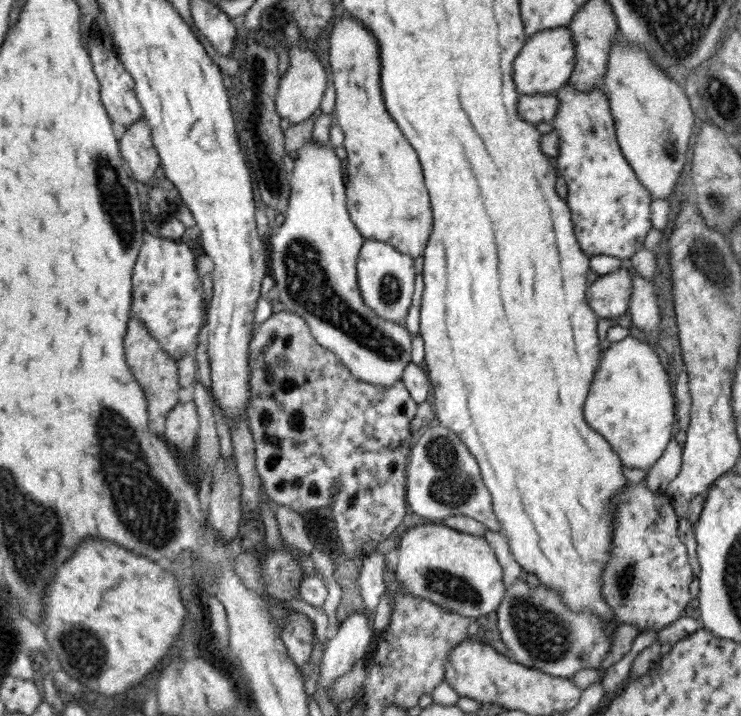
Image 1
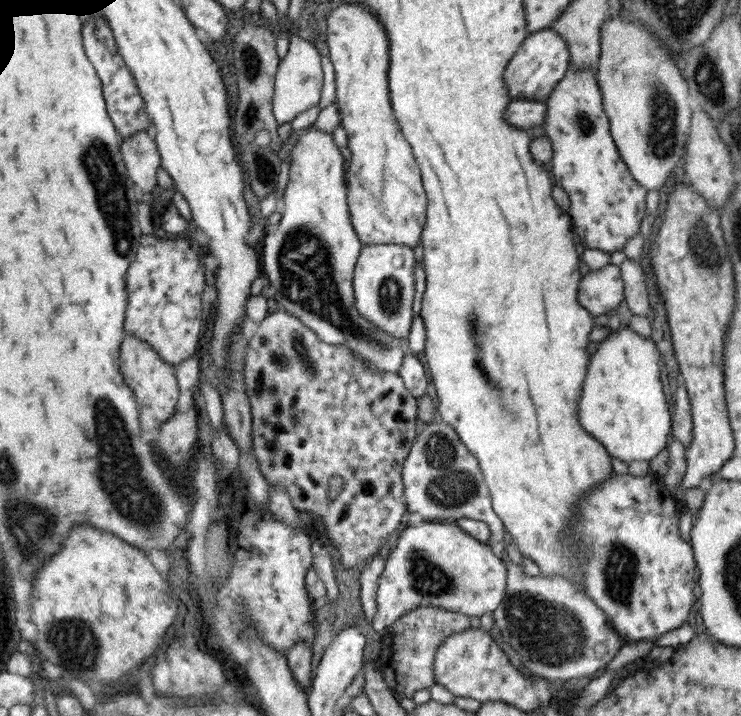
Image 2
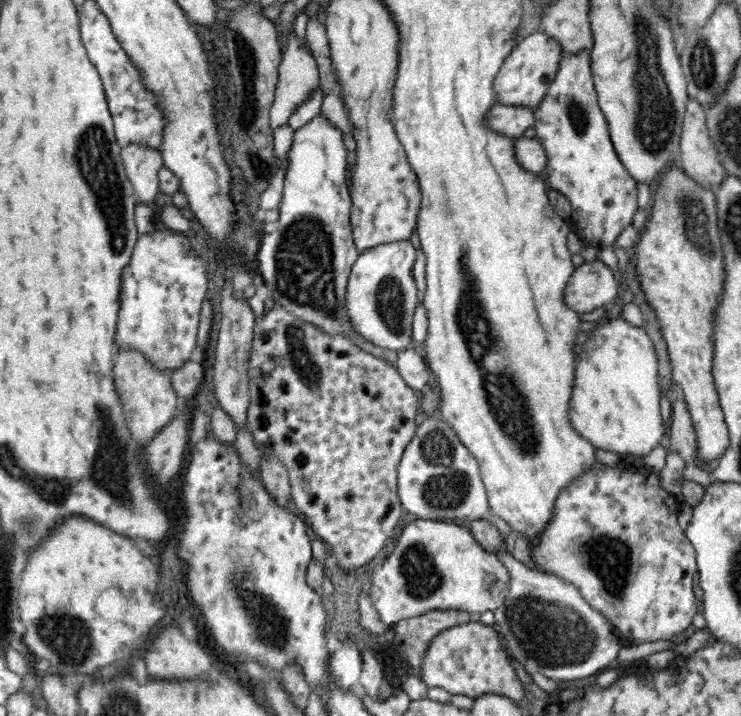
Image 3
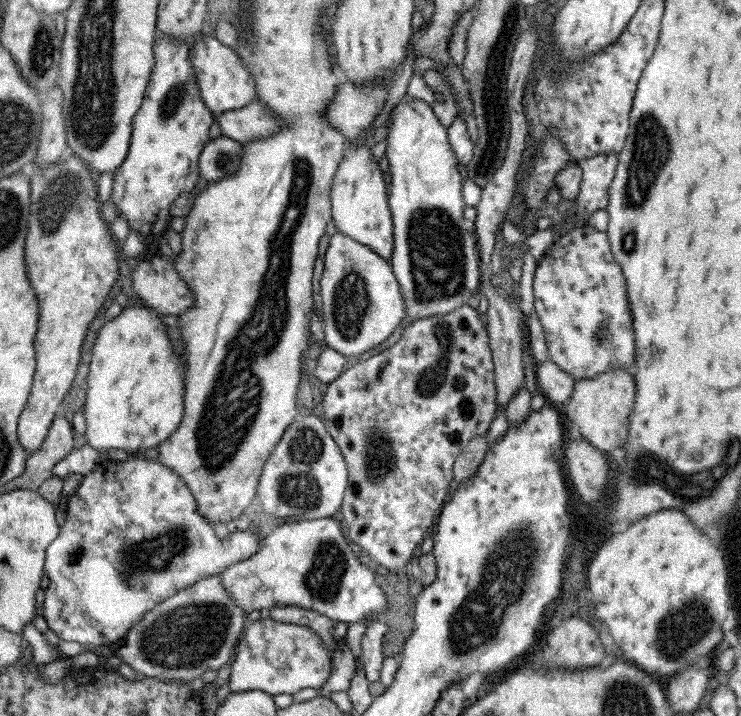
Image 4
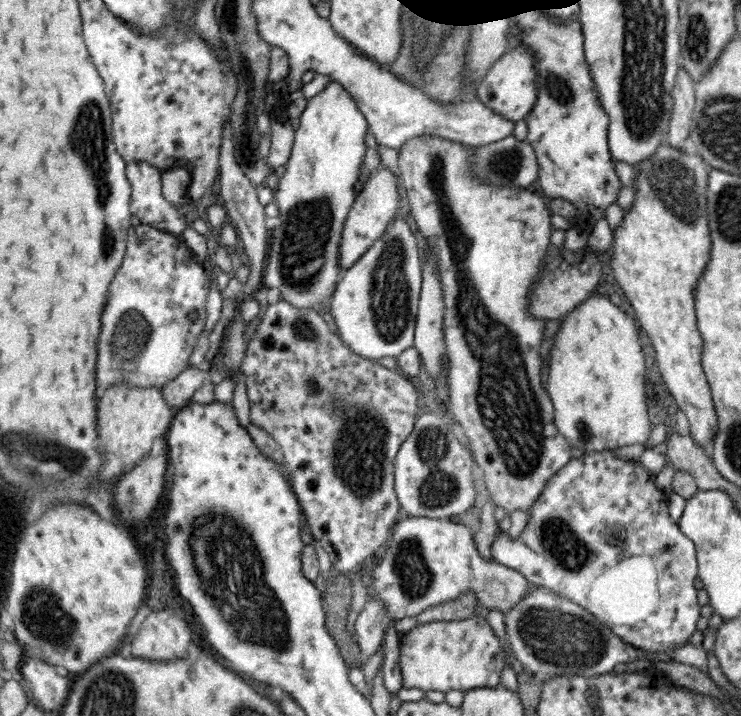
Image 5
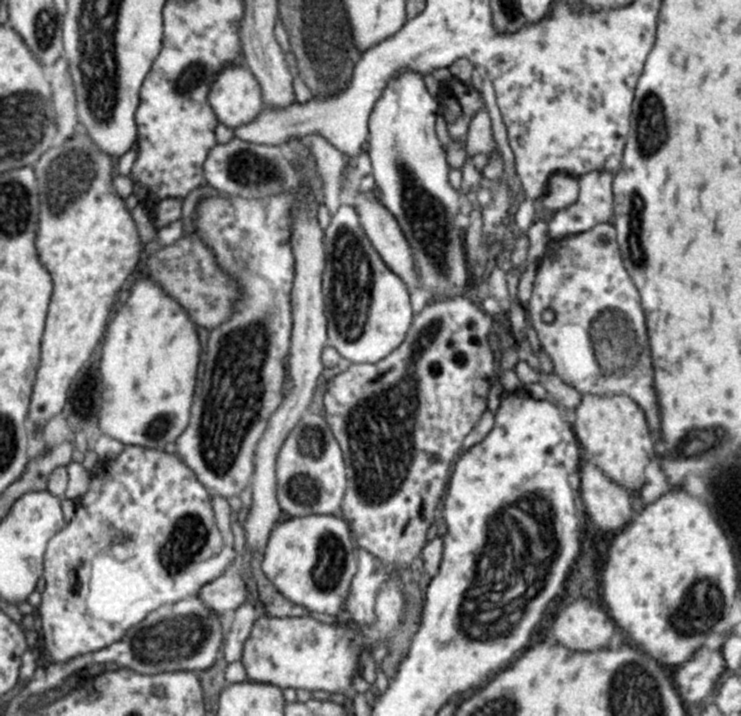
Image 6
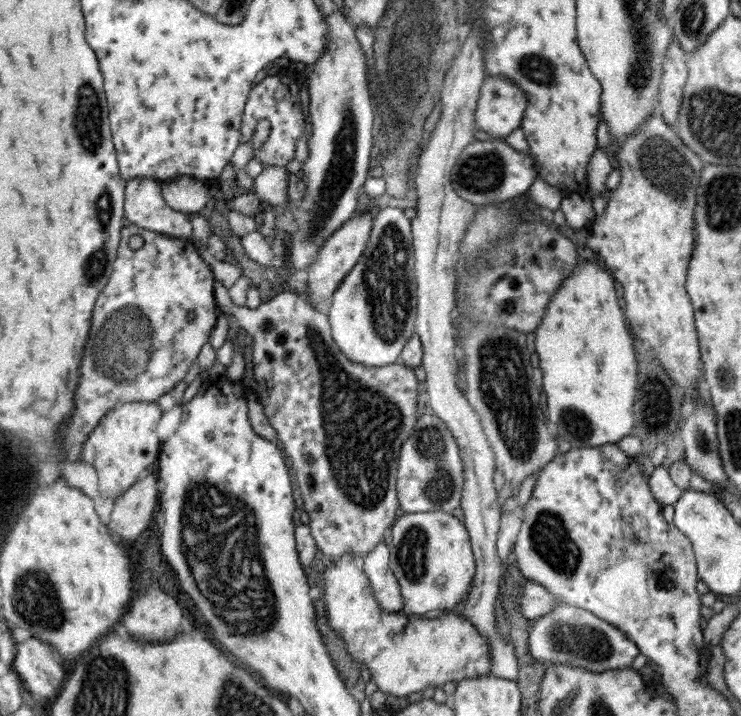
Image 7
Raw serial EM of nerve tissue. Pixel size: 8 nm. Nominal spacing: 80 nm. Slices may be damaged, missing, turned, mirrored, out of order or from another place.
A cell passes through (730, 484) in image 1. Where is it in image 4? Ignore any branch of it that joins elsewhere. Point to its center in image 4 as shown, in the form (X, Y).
(5, 560)

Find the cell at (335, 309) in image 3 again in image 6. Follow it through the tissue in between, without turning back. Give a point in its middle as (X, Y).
(408, 164)

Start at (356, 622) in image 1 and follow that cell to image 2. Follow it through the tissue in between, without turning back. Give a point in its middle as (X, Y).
(346, 656)

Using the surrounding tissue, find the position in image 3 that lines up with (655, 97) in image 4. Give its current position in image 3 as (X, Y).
(85, 97)

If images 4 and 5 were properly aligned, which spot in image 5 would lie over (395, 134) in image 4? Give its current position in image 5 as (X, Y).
(345, 134)

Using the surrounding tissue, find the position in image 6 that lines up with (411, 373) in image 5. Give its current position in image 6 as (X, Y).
(329, 373)

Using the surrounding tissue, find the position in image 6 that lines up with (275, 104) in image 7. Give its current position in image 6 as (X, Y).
(465, 104)

